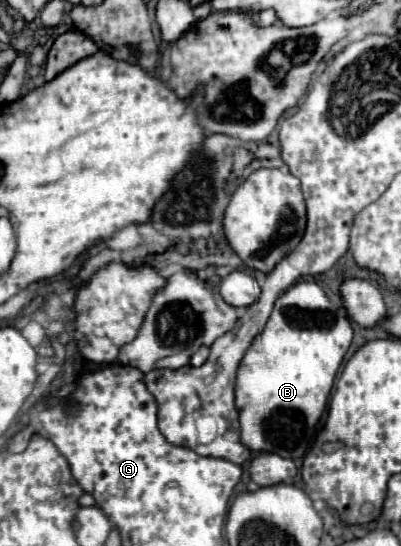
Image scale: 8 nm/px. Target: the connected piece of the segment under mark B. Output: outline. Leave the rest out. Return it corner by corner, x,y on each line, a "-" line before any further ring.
299,281
283,291
265,329
253,339
237,369
235,405
241,423
241,443
257,453
273,451
287,459
303,457
327,407
335,373
351,339
353,329
345,309
335,307
321,285

